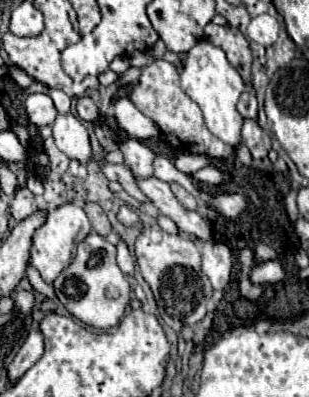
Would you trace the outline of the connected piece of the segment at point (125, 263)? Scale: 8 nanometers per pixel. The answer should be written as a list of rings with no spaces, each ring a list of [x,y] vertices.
[[[122,239],[116,245],[116,249],[118,249],[118,265],[120,265],[120,269],[126,275],[134,275],[134,259],[132,259],[132,255],[130,255],[130,251],[128,251],[128,247],[126,247],[126,243]]]

